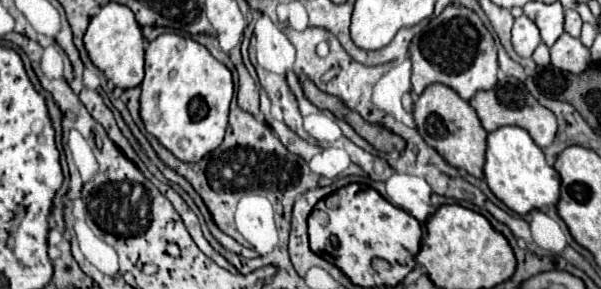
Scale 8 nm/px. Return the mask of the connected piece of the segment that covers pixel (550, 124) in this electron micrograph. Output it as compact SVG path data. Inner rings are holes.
M507 78L505 84L499 84L491 90L481 90L469 100L469 104L475 108L481 124L487 132L493 132L493 130L497 130L499 126L505 126L505 124L513 124L513 126L527 130L529 136L533 138L533 142L539 148L547 148L555 138L555 132L557 132L555 114L551 110L547 110L545 106L541 106L519 80Z

